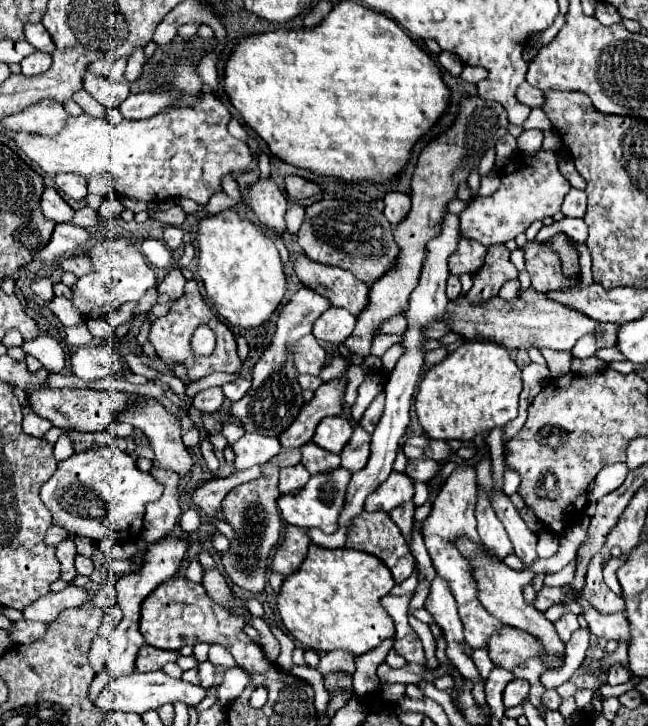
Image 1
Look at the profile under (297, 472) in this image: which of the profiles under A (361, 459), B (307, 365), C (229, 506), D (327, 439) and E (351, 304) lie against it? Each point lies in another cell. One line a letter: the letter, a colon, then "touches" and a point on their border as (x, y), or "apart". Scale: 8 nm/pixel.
A: apart
B: apart
C: touches (278, 474)
D: apart
E: apart

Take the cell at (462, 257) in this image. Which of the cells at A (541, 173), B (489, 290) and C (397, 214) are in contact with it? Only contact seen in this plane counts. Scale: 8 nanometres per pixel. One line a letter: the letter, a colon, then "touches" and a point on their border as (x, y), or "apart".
A: touches (474, 240)
B: touches (483, 263)
C: apart

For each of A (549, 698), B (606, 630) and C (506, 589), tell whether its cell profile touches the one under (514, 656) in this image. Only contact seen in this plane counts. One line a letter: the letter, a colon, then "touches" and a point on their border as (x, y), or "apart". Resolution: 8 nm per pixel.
A: apart
B: apart
C: touches (531, 635)

